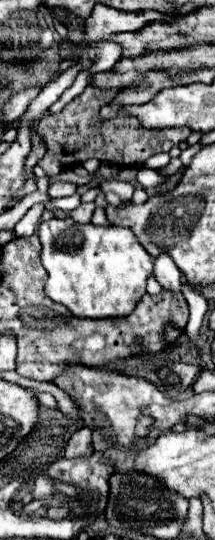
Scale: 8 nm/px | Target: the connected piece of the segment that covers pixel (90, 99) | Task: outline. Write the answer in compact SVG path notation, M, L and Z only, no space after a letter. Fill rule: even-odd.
M86 87L82 95L72 99L62 113L58 115L46 115L42 117L34 131L46 141L48 153L40 159L40 167L46 171L46 175L52 179L60 171L64 171L64 153L58 151L58 147L82 147L82 163L90 157L96 157L102 163L112 163L120 167L138 167L142 165L150 155L170 151L178 143L186 141L186 137L192 133L188 127L178 129L144 129L138 125L136 119L100 119L98 111L102 105L110 103L116 97L116 91L102 91L96 87Z

